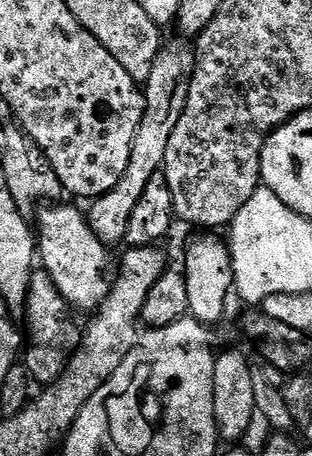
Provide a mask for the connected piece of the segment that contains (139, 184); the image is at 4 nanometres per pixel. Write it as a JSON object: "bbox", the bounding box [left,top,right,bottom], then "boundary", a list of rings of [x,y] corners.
{"bbox":[86,43,196,246],"boundary":[[[191,43],[161,47],[160,53],[156,55],[150,78],[142,88],[144,113],[138,126],[138,134],[134,134],[134,146],[130,146],[130,166],[118,186],[114,186],[114,190],[110,190],[105,196],[98,196],[91,201],[89,208],[92,209],[87,209],[86,212],[88,225],[104,244],[115,246],[125,239],[131,214],[138,206],[147,182],[152,175],[163,169],[166,145],[170,142],[170,134],[174,134],[174,126],[178,126],[178,118],[182,118],[186,110],[186,98],[190,94],[191,75],[195,68],[196,53]]]}

